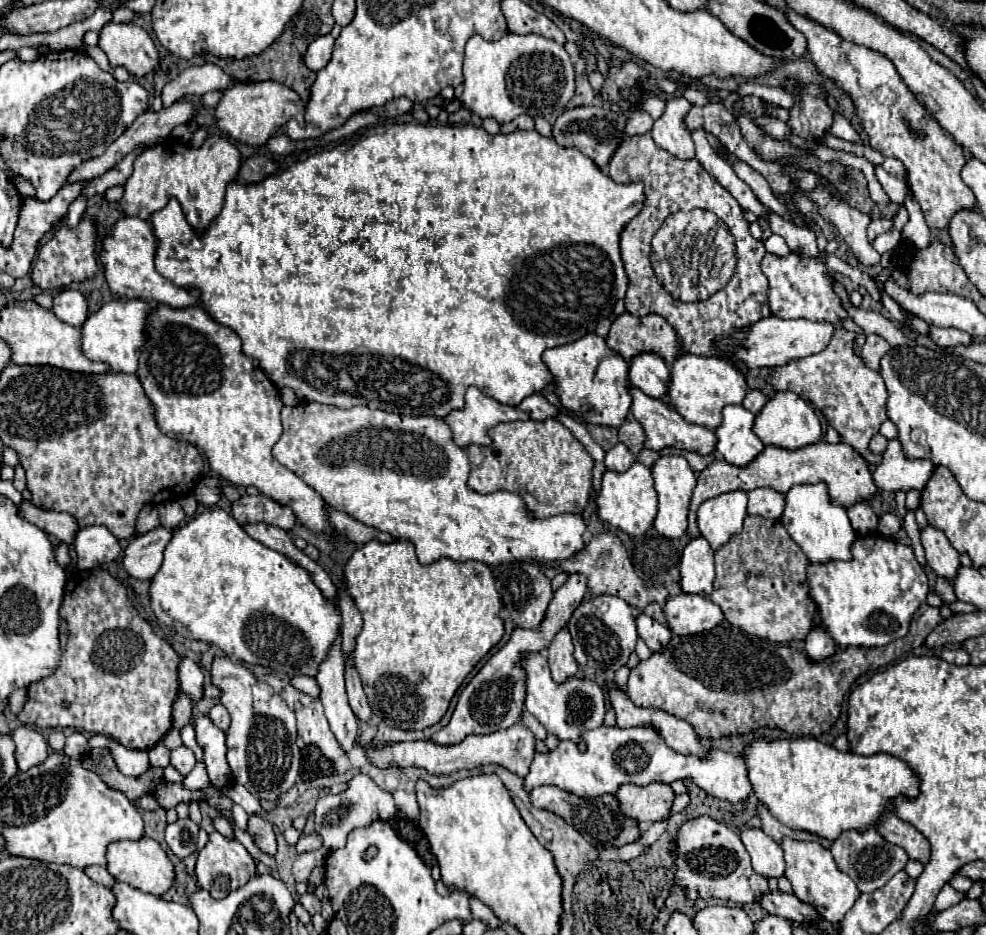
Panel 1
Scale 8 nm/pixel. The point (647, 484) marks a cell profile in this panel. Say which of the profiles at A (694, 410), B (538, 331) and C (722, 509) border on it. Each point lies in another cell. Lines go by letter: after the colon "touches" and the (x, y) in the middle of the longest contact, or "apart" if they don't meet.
A: apart
B: apart
C: apart

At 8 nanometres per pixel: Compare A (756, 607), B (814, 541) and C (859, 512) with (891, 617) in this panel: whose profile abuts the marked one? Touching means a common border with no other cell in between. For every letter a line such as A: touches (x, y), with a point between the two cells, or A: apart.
A: touches (809, 593)
B: touches (838, 560)
C: touches (867, 534)

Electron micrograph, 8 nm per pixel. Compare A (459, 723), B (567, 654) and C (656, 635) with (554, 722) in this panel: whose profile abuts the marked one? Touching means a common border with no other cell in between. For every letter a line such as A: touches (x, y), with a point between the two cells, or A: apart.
A: touches (526, 674)
B: touches (550, 671)
C: apart

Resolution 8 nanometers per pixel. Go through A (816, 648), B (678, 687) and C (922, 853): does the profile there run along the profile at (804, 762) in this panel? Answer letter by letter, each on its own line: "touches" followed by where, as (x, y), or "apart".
A: apart
B: touches (804, 736)
C: touches (883, 819)

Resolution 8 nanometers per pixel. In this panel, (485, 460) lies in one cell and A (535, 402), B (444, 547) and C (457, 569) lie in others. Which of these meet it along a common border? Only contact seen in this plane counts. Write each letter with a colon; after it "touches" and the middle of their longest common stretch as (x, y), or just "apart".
A: touches (542, 421)
B: touches (511, 491)
C: apart

